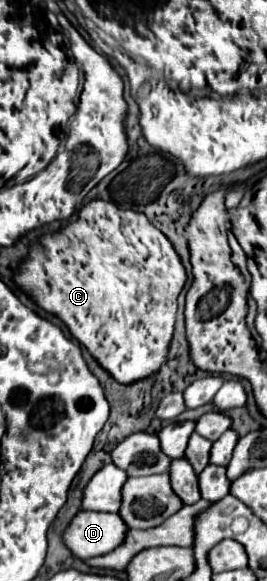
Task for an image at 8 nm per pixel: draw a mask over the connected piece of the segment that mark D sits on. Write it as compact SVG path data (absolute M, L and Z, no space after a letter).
M78 511L64 529L62 541L74 557L90 559L116 549L124 541L126 531L128 527L118 513Z

